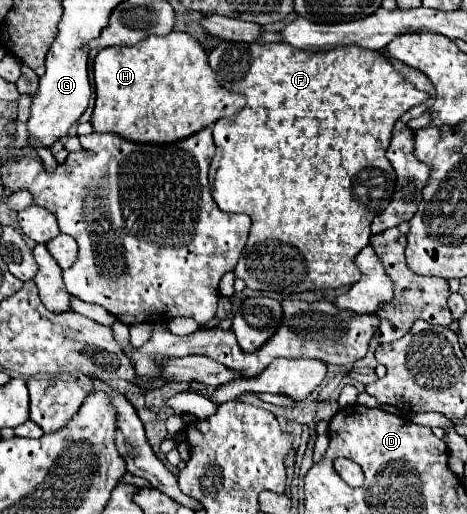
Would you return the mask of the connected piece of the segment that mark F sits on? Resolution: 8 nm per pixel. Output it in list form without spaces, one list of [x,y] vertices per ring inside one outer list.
[[[225,41],[209,51],[209,65],[217,75],[217,83],[233,93],[241,93],[247,99],[247,105],[233,117],[219,119],[213,125],[213,139],[217,153],[211,161],[211,179],[213,179],[213,199],[221,211],[227,213],[245,213],[251,217],[251,233],[249,241],[243,249],[243,255],[235,267],[235,275],[241,277],[249,289],[257,291],[277,291],[277,293],[301,293],[301,291],[317,291],[317,289],[339,289],[343,285],[355,285],[361,279],[361,271],[355,265],[355,257],[363,247],[367,247],[371,231],[371,219],[387,207],[393,187],[395,187],[395,171],[385,157],[387,145],[391,141],[391,131],[395,121],[407,113],[411,107],[425,103],[429,95],[425,91],[415,89],[399,71],[393,69],[391,61],[381,53],[359,49],[359,47],[337,47],[327,53],[313,53],[293,49],[287,43],[235,43]]]

